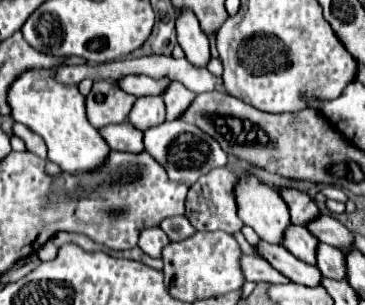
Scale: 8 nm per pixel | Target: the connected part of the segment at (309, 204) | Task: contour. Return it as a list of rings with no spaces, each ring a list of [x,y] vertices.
[[[280,189],[280,195],[290,209],[290,217],[294,225],[306,227],[306,223],[314,221],[314,217],[320,217],[318,205],[306,193],[300,193],[296,189]]]

